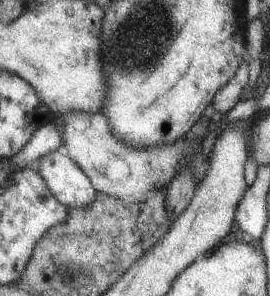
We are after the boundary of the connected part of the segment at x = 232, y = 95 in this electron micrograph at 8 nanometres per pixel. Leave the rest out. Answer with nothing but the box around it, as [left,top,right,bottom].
[210,61,250,114]

